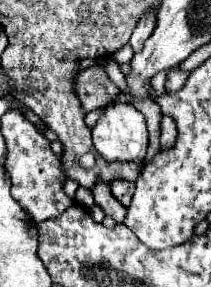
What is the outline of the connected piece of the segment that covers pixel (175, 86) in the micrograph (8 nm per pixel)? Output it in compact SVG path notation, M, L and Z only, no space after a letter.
M178 68L171 69L166 78L165 92L176 92L181 89L189 77L189 74L189 72L182 71Z

